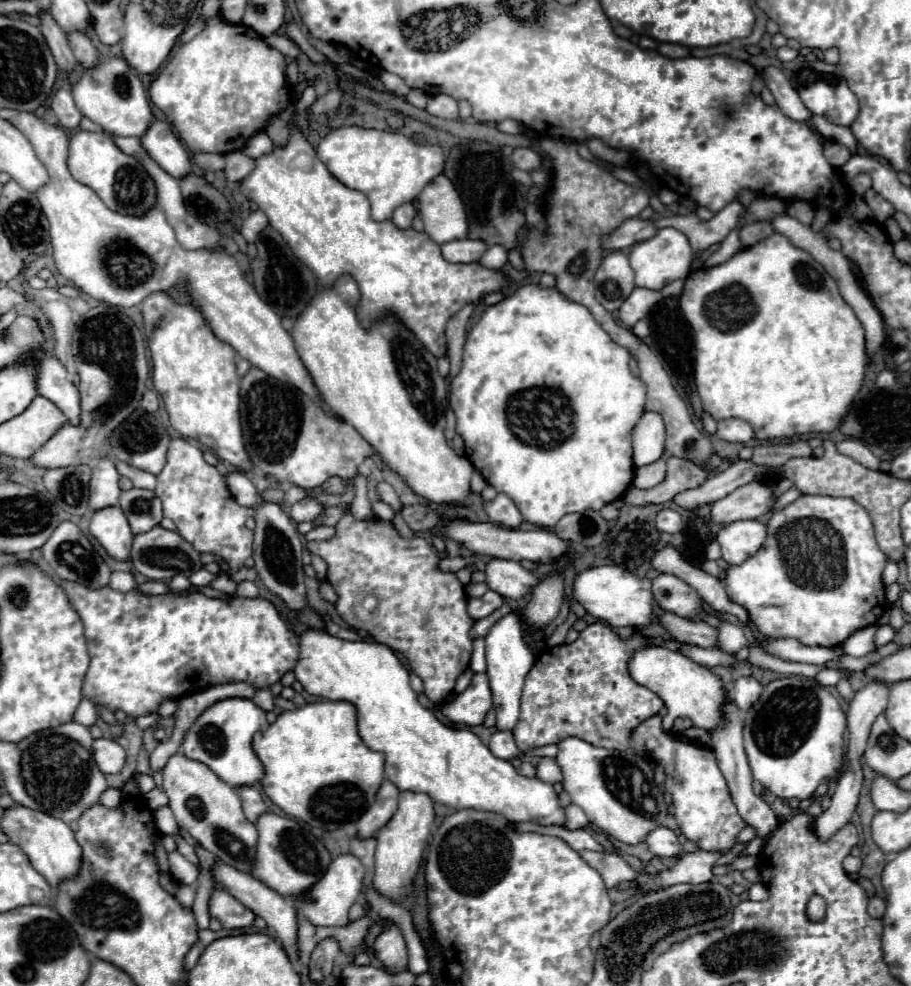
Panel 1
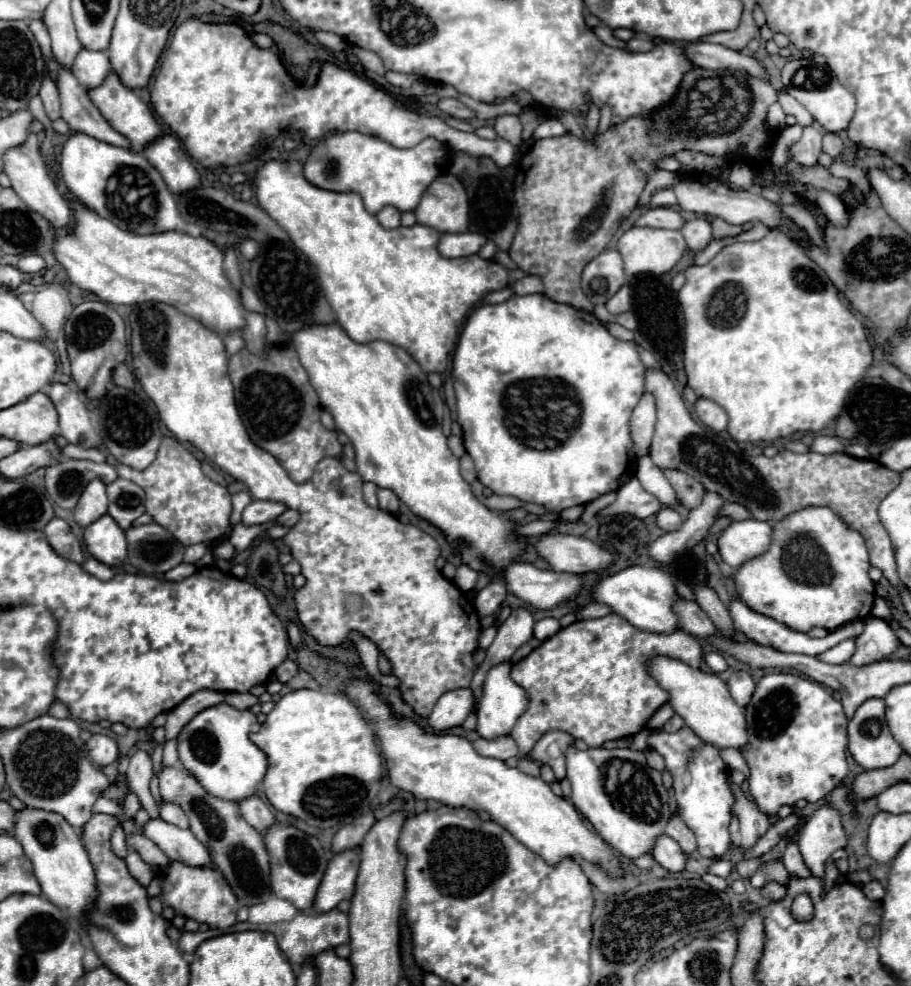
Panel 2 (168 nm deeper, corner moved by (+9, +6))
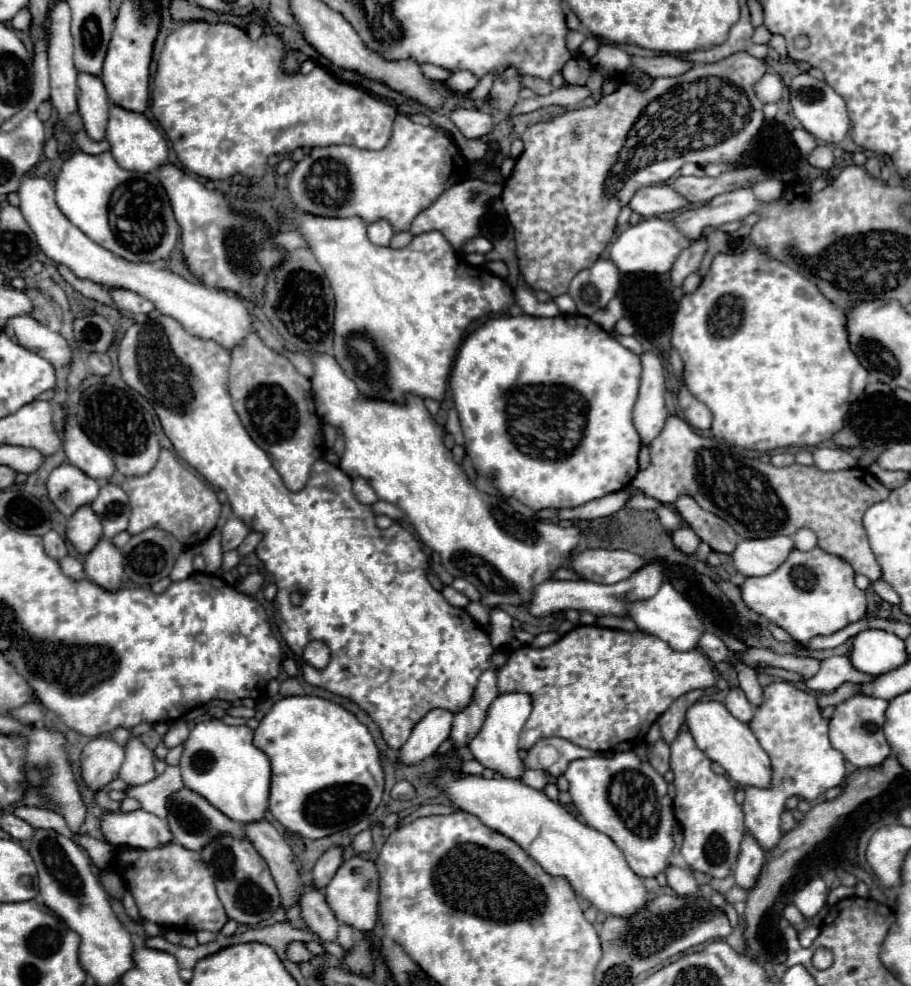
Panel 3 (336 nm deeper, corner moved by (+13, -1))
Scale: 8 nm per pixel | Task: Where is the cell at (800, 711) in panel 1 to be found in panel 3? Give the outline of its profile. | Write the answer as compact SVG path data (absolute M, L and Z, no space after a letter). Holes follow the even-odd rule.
M772 682L764 688L762 704L756 706L754 718L748 726L772 760L772 782L770 788L744 788L744 824L746 830L760 842L760 846L770 850L784 836L780 830L780 814L784 812L786 800L800 796L802 800L812 802L828 788L840 786L846 776L846 760L842 752L834 750L830 744L830 720L822 716L818 698L792 686L790 682Z

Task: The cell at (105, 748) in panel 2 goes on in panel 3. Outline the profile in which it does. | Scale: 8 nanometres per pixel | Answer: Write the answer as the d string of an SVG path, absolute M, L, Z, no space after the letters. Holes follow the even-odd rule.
M92 738L82 750L82 778L92 790L102 790L118 770L124 760L124 748L112 738Z

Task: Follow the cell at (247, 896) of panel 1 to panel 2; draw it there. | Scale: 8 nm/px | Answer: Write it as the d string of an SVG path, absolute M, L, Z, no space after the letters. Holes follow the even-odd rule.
M148 819L140 833L148 837L152 843L156 843L170 859L182 861L186 865L202 867L210 865L210 855L202 843L192 835L190 829L174 827L172 823L166 823L164 819Z

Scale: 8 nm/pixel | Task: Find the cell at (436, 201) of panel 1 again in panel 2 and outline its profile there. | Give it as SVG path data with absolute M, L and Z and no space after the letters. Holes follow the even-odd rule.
M444 173L426 189L414 211L420 225L438 229L440 233L468 231L468 193L458 177Z

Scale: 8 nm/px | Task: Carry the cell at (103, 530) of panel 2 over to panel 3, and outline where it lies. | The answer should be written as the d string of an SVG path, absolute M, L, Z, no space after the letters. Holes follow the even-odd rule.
M100 538L98 544L86 554L84 572L88 580L96 582L106 590L118 590L122 586L122 554L120 550L108 540Z

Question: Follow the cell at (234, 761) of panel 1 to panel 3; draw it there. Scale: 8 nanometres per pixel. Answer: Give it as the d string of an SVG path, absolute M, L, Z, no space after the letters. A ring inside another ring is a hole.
M206 718L192 728L180 758L184 786L204 796L214 808L238 824L264 818L268 808L270 762L252 744L252 736L254 732L248 726L228 726L222 720Z

